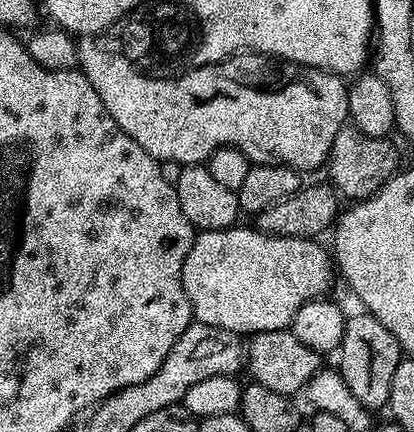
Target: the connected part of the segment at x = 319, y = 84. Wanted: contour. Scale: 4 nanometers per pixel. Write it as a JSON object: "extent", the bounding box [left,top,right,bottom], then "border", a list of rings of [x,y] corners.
{"extent":[77,34,349,174],"border":[[[106,34],[80,35],[77,40],[77,54],[79,55],[78,71],[82,72],[85,78],[89,78],[89,86],[93,86],[93,90],[97,90],[97,98],[101,98],[107,115],[113,118],[113,122],[117,122],[117,126],[121,126],[121,130],[125,130],[125,134],[129,134],[129,138],[133,138],[133,142],[137,142],[137,146],[141,146],[158,161],[172,160],[182,165],[203,164],[207,157],[213,154],[213,150],[236,148],[241,150],[241,154],[245,154],[251,159],[252,164],[287,164],[290,168],[306,174],[310,168],[322,169],[326,165],[327,158],[331,155],[333,138],[337,138],[337,134],[349,120],[347,115],[349,110],[348,85],[345,83],[344,77],[336,76],[334,72],[325,72],[321,68],[304,68],[301,64],[292,64],[278,58],[268,58],[263,54],[236,54],[228,59],[220,60],[217,64],[206,64],[203,68],[197,69],[195,76],[175,80],[175,84],[159,84],[155,80],[142,80],[140,76],[135,76],[135,72],[131,72],[131,68],[127,68],[123,56],[118,56],[114,42]]]}

